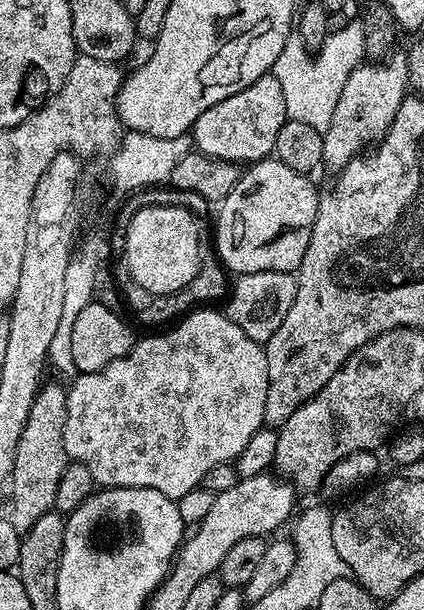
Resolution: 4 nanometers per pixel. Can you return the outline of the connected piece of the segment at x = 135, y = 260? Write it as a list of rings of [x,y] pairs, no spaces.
[[[144,206],[130,220],[122,258],[125,268],[145,290],[145,295],[173,294],[194,280],[202,253],[196,222],[197,215],[177,206]]]

